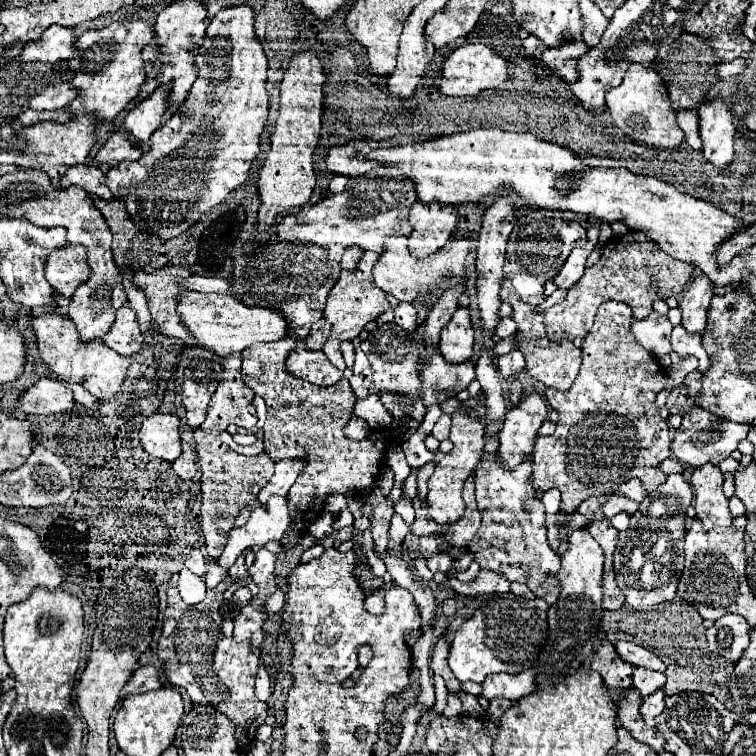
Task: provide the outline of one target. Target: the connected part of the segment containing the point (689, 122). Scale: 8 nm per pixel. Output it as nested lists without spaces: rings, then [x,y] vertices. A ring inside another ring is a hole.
[[[678,111],[678,127],[684,131],[686,143],[692,149],[702,149],[700,133],[698,133],[698,113],[696,111]]]

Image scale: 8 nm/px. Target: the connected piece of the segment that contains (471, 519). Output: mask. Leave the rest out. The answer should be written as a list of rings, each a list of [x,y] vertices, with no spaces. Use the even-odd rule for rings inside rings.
[[[470,475],[464,483],[464,491],[462,491],[464,503],[466,503],[466,513],[462,519],[458,519],[454,525],[450,525],[450,529],[444,533],[446,541],[456,545],[456,547],[464,547],[472,541],[474,533],[478,531],[480,525],[480,517],[478,517],[478,505],[474,501],[474,475]]]

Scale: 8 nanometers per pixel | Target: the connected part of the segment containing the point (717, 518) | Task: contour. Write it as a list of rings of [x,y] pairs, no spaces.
[[[716,465],[696,467],[690,479],[694,489],[694,509],[696,519],[710,531],[716,525],[732,525],[732,515],[728,511],[728,499],[722,493],[722,471]]]

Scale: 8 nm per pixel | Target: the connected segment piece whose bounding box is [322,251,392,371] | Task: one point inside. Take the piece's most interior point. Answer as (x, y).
(354, 301)

